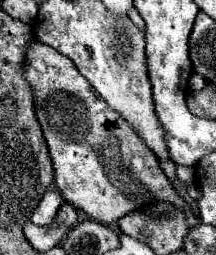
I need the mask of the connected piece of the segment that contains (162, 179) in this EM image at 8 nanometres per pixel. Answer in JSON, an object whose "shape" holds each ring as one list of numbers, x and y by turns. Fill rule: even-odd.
{"shape":[[31,42,25,78,35,90,35,110,49,146,55,182,69,204,97,222,113,224,147,202,167,200,183,208,189,226,199,224,189,204,163,174,157,156,143,144,127,120,93,90,69,58,45,44]]}

